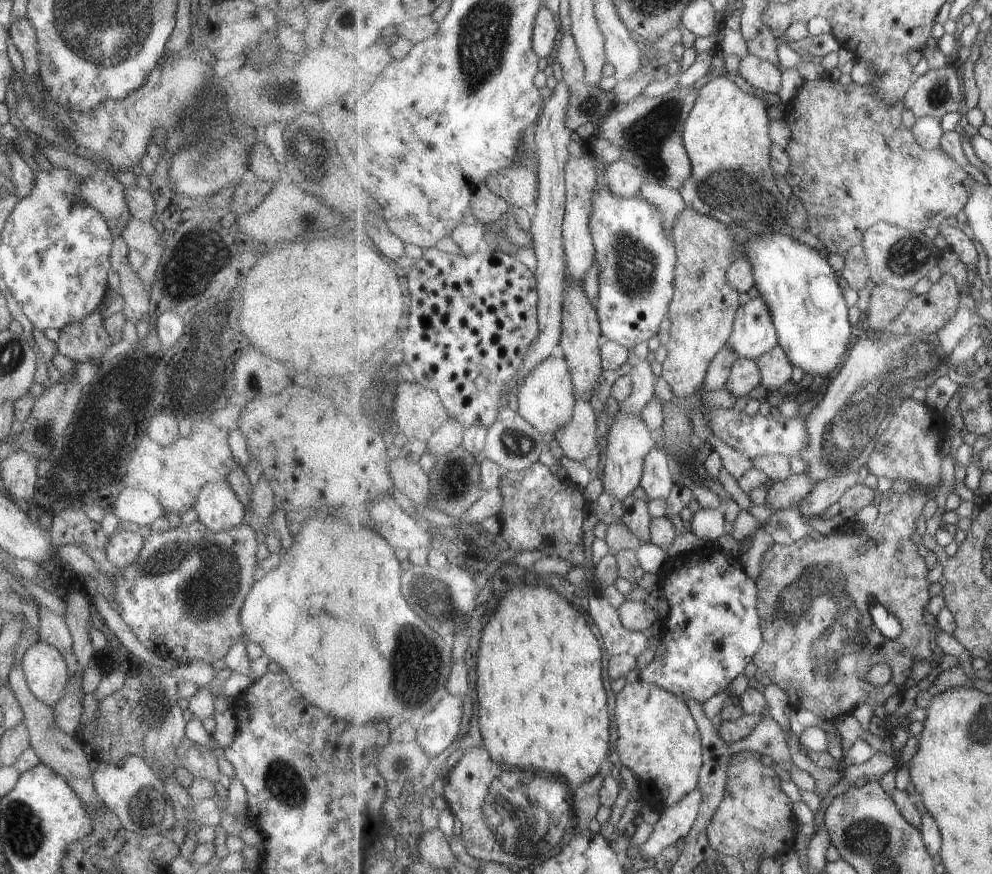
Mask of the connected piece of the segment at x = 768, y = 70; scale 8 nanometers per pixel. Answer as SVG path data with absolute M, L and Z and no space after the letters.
M750 54L741 61L739 72L750 85L763 90L770 97L776 97L782 90L784 71L781 66L769 60Z

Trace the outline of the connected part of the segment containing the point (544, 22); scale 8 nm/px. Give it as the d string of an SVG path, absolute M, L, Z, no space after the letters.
M542 6L542 10L538 12L535 29L534 48L538 56L550 62L554 60L562 35L559 16L556 16L550 8Z

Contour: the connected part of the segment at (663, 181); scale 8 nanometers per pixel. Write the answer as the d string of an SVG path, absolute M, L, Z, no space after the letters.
M679 84L673 90L659 97L645 97L641 94L628 103L618 104L596 133L600 138L620 146L622 148L622 160L638 166L644 172L644 178L648 183L681 190L694 174L694 161L686 146L685 130L688 118L690 118L699 97L700 89L696 86L680 86Z

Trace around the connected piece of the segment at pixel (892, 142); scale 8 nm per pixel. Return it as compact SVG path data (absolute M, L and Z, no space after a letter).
M826 76L816 81L805 81L800 88L800 93L789 102L789 106L790 108L788 108L784 118L788 121L790 128L792 128L792 132L794 132L794 138L792 138L792 144L785 149L791 159L791 166L786 175L787 181L791 185L793 192L796 193L796 196L802 198L806 208L808 208L808 212L810 212L811 232L824 242L824 245L830 252L836 252L836 254L845 257L854 246L864 244L866 231L879 222L892 223L913 231L924 232L924 230L928 230L930 227L940 229L946 224L946 220L950 216L957 217L969 204L970 198L972 198L972 188L974 188L976 180L966 172L964 166L956 163L956 158L952 158L948 152L945 152L943 149L940 150L940 148L928 150L928 148L922 146L921 142L918 142L914 129L904 122L904 112L906 112L905 100L900 100L896 106L888 106L878 96L878 90L871 88L870 85L862 85L853 81L848 85L842 85L840 82L836 82Z

